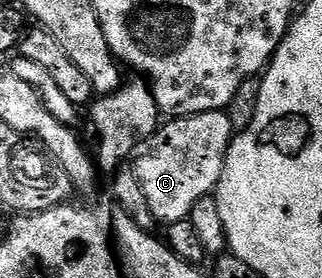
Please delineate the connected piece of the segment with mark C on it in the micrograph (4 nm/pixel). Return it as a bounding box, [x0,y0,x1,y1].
[131,111,235,227]

